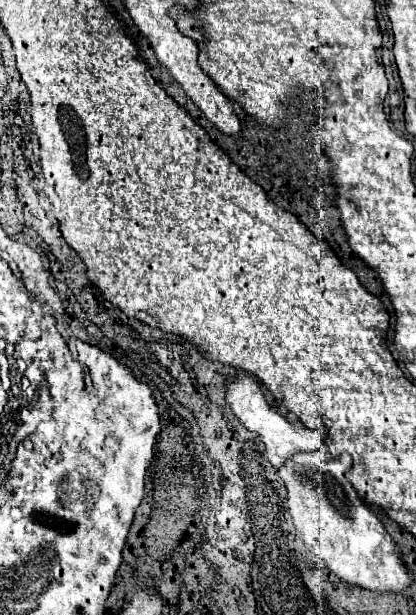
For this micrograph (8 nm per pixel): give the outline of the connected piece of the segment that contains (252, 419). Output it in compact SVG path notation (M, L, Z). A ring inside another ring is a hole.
M238 374L238 376L228 376L226 378L226 400L230 404L230 408L234 410L234 414L240 418L240 422L262 436L262 442L266 444L266 456L270 460L270 464L280 470L284 466L286 460L290 460L294 454L298 452L314 452L324 444L324 432L320 430L312 430L312 428L300 428L296 430L284 416L280 416L276 410L272 410L258 386L258 382L254 378L250 378L248 374Z

